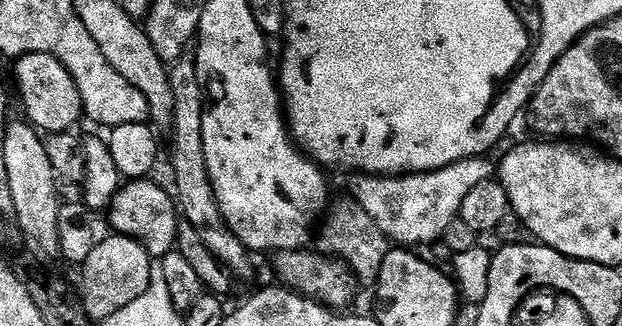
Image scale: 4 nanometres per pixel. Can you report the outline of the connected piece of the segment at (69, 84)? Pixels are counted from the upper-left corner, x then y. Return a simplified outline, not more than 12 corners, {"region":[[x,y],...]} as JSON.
{"region":[[51,54],[16,61],[28,123],[45,134],[83,120],[71,74]]}

